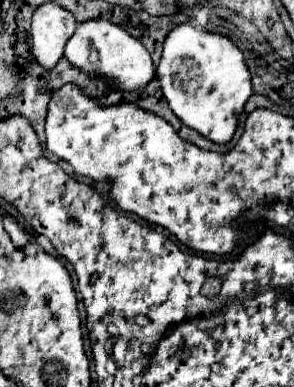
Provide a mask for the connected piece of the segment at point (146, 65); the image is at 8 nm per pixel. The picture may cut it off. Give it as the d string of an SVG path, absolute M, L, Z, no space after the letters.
M85 21L77 25L75 35L67 41L65 57L89 77L99 77L117 91L143 91L155 79L155 65L149 51L119 25L109 21Z

